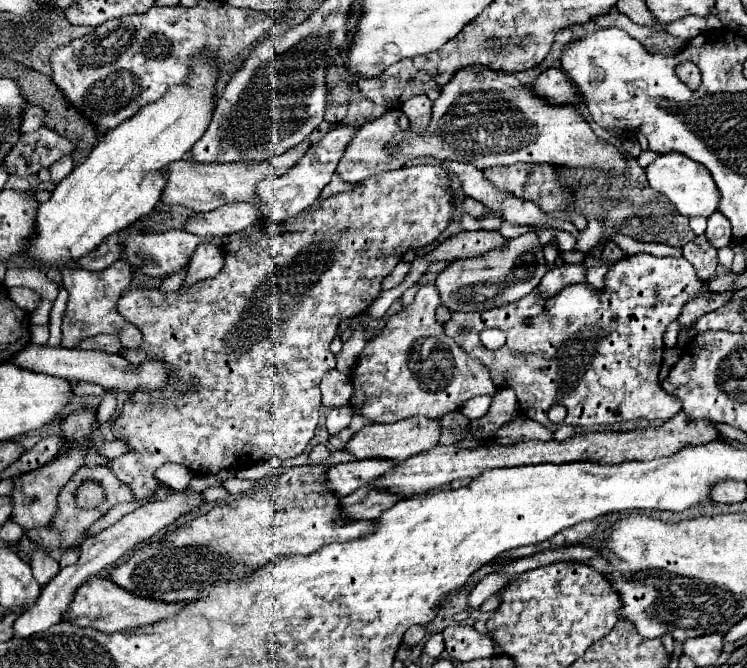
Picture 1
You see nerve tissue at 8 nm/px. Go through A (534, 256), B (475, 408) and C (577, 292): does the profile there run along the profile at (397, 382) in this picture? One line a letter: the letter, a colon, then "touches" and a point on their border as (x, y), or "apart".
A: touches (438, 293)
B: touches (474, 397)
C: touches (469, 356)

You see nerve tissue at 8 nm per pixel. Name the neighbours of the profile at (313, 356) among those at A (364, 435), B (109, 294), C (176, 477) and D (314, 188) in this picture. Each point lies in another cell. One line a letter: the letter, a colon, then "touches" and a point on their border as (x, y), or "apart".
A: apart
B: touches (129, 323)
C: touches (171, 462)
D: touches (289, 218)

